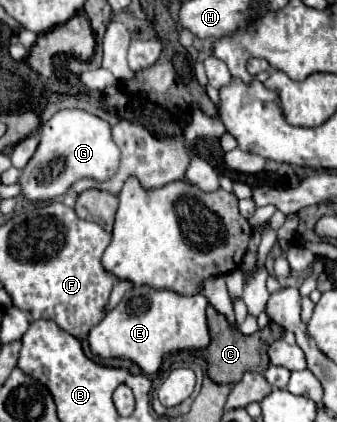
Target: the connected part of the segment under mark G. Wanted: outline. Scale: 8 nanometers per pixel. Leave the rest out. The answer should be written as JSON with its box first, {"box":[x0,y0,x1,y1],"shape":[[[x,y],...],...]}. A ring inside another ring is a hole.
{"box":[20,110,120,200],"shape":[[[58,110],[40,130],[40,146],[22,170],[20,186],[28,200],[60,198],[80,178],[110,178],[118,170],[120,150],[112,140],[112,126],[86,110]]]}

